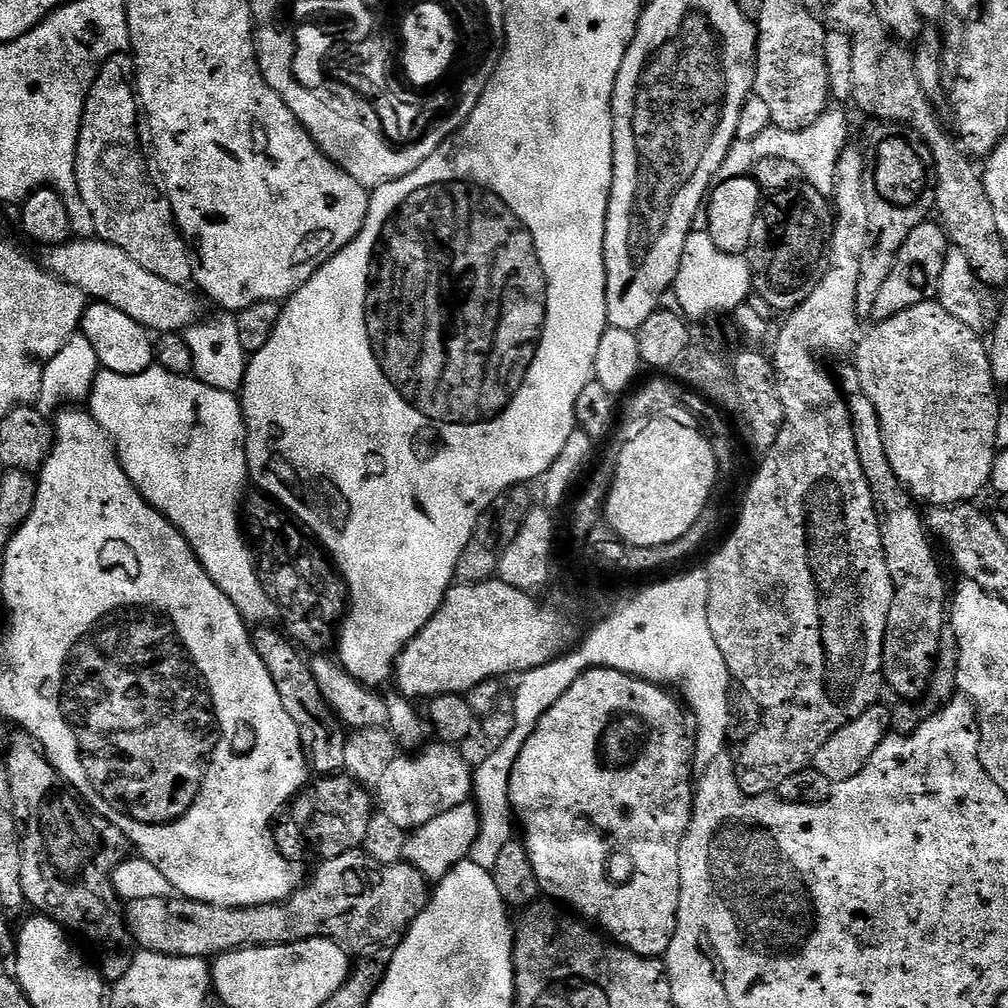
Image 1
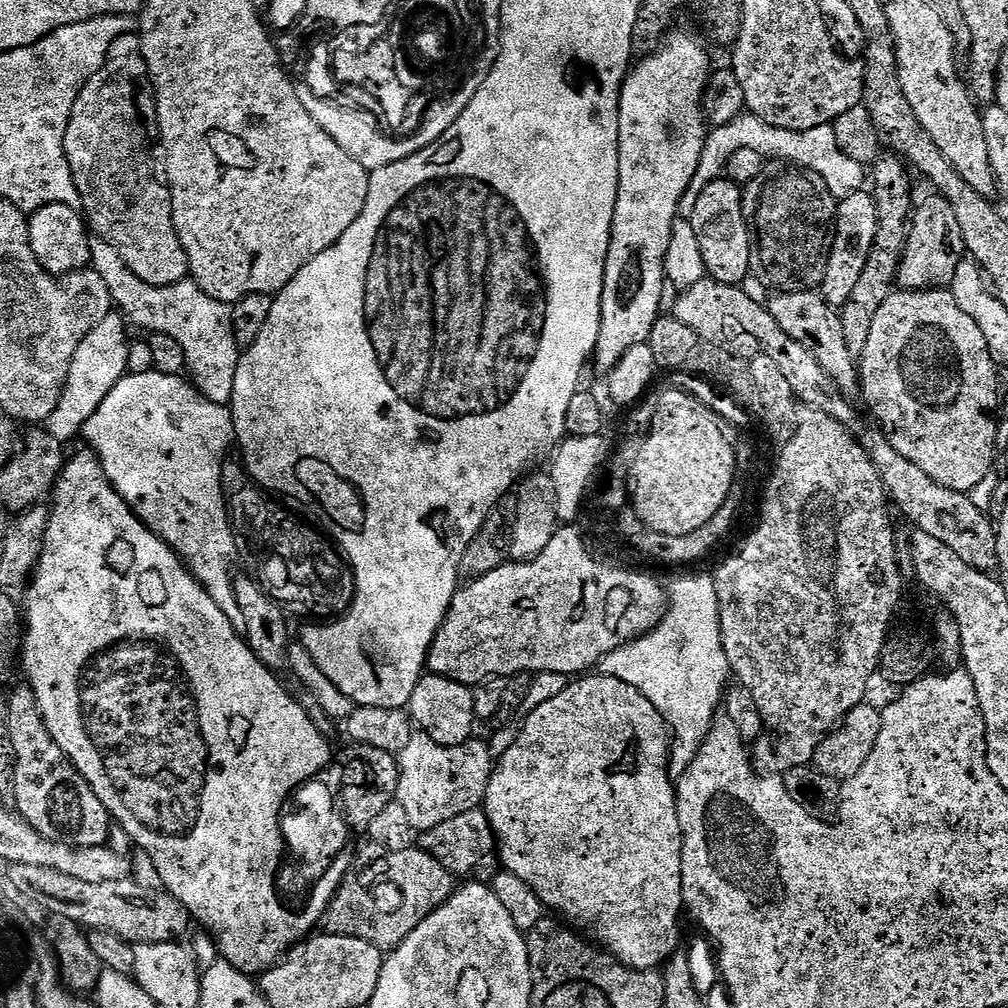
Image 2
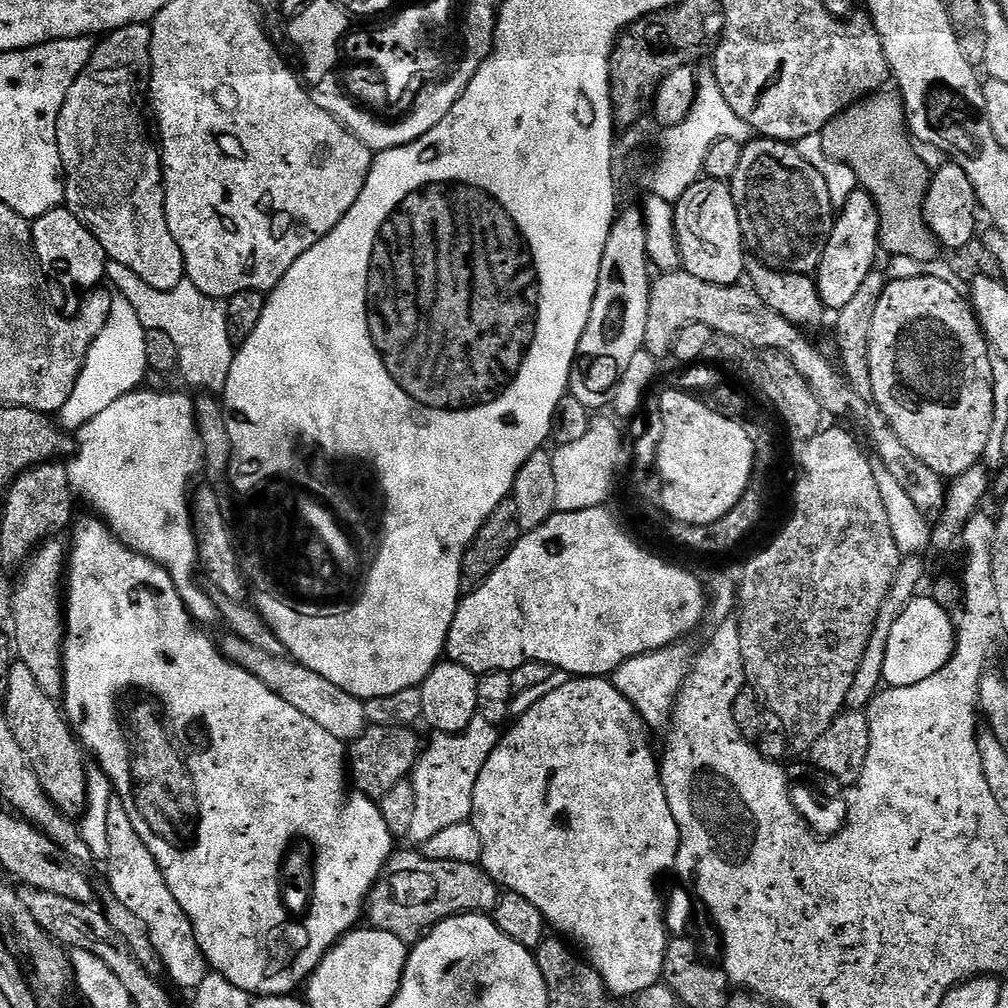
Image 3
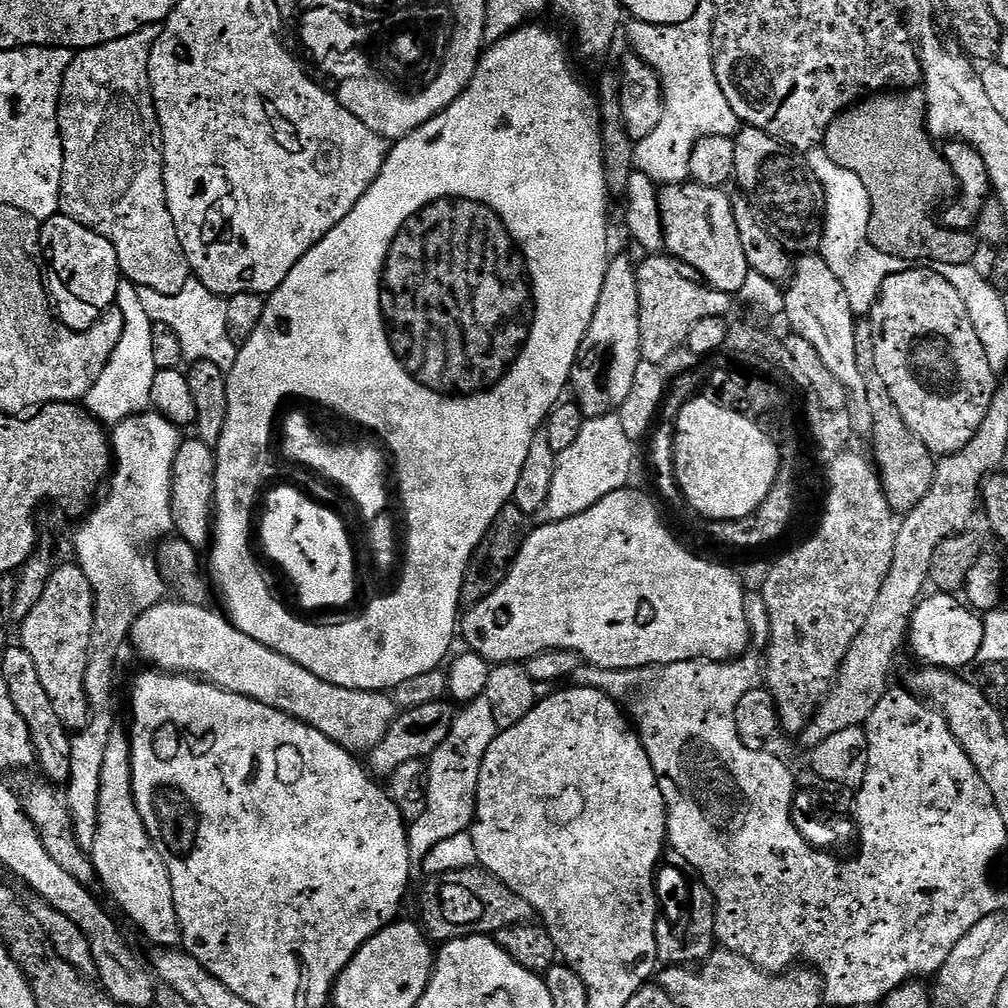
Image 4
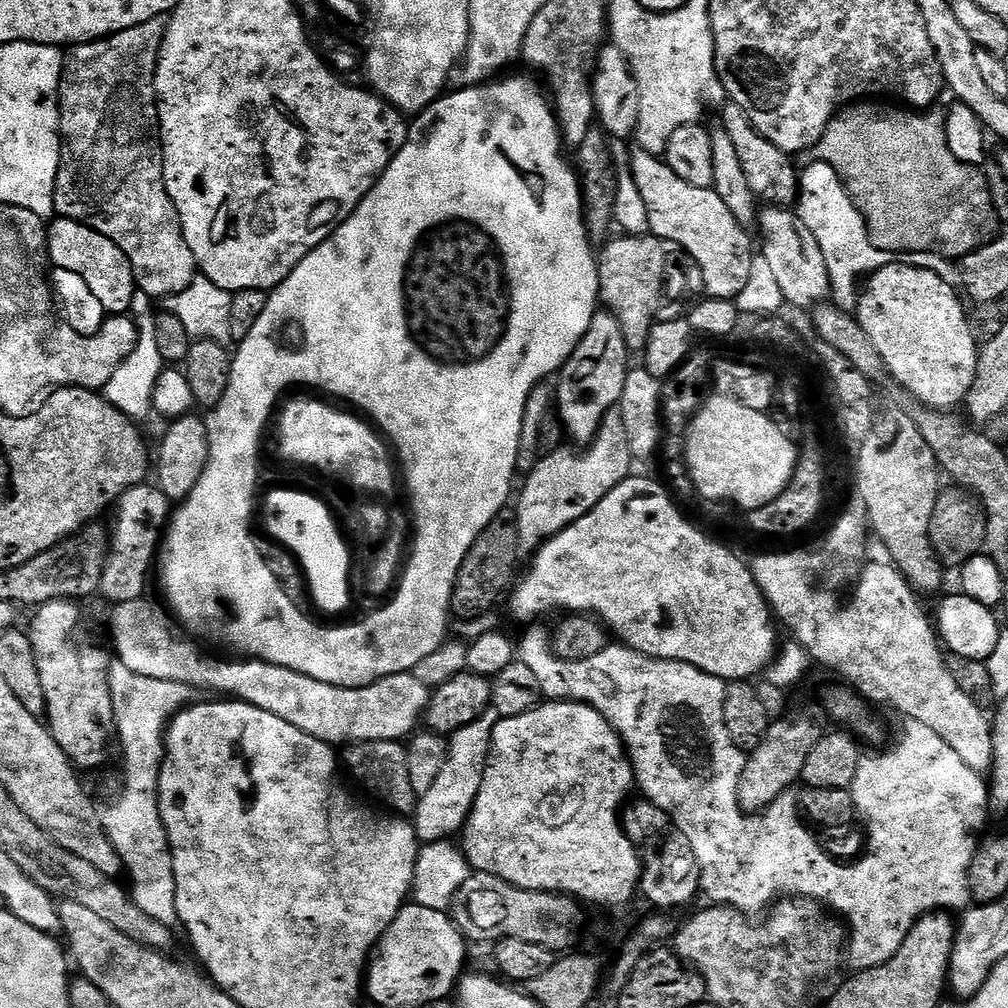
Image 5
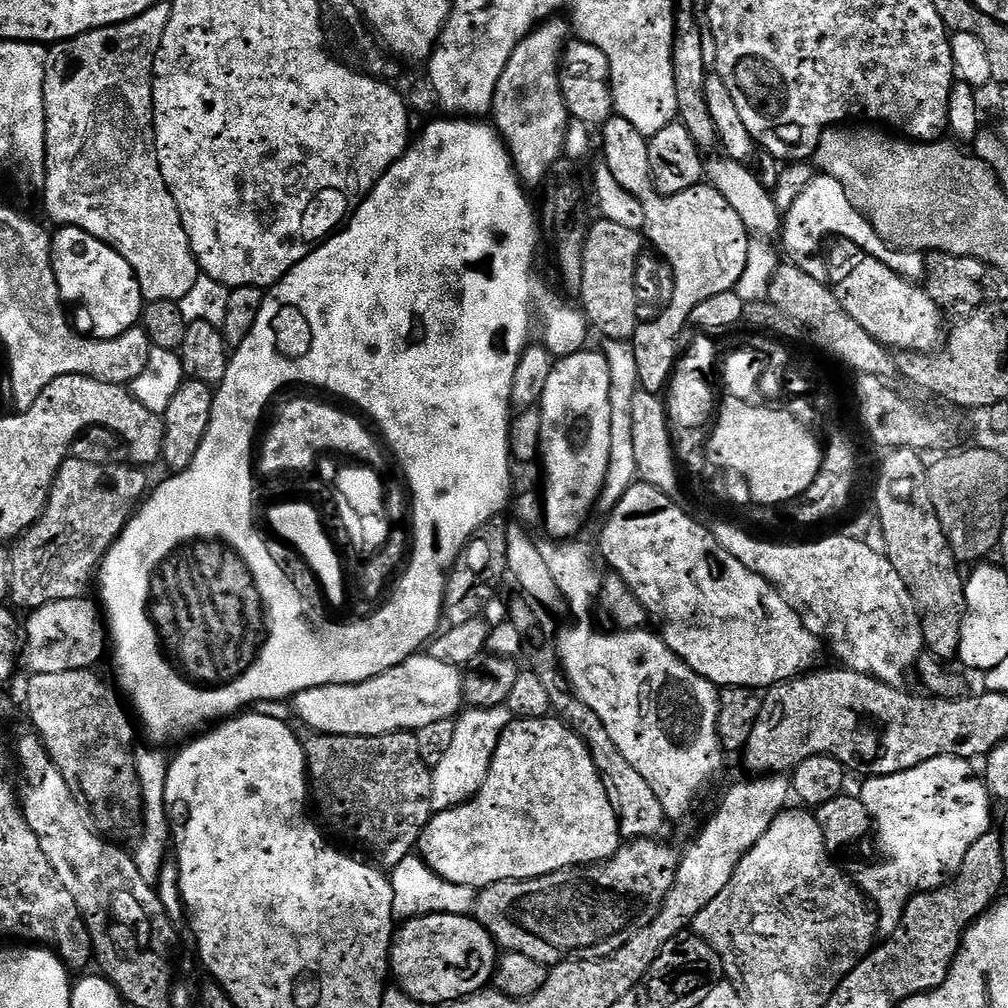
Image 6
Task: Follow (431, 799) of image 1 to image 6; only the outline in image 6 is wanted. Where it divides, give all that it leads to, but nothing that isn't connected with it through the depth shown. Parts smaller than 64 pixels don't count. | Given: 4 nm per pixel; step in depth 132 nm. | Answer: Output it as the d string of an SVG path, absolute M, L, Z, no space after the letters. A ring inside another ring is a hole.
M506 706L483 710L464 710L456 720L456 740L451 744L446 758L438 762L432 774L432 806L443 810L467 804L486 782L492 759L502 734L508 729L514 717Z

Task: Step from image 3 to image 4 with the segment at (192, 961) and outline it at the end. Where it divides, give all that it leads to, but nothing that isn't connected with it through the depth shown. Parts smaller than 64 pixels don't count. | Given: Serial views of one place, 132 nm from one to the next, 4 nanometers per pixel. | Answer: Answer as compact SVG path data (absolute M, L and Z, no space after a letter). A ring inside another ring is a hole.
M118 726L113 727L102 761L96 834L90 855L99 883L104 884L107 892L152 940L151 943L159 947L177 947L181 939L173 883L137 812L132 794L131 739L127 731Z

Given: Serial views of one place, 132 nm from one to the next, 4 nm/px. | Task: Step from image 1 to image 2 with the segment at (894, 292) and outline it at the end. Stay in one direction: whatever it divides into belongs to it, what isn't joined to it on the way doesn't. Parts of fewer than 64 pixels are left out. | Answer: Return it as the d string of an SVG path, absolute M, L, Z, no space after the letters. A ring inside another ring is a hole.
M929 194L924 201L915 205L910 217L908 241L904 247L904 257L900 259L900 269L896 271L896 283L906 292L930 292L944 290L949 287L958 270L958 266L966 258L962 230L958 230L958 222L954 218L954 210L946 198L935 194Z

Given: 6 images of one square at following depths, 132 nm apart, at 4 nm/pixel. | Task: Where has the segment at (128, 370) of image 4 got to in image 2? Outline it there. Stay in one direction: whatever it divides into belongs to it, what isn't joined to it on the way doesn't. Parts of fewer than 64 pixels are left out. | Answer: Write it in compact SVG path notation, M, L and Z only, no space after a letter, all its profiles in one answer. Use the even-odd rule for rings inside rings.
M111 312L79 343L71 360L67 382L64 384L62 398L46 422L46 430L61 444L68 443L84 429L86 422L97 412L98 406L118 381L128 372L128 352L130 339L126 336L125 317Z

